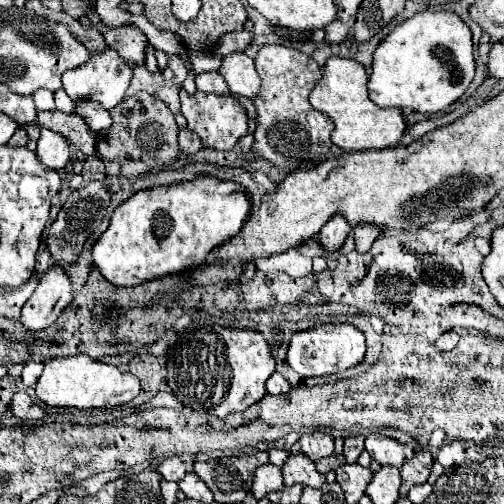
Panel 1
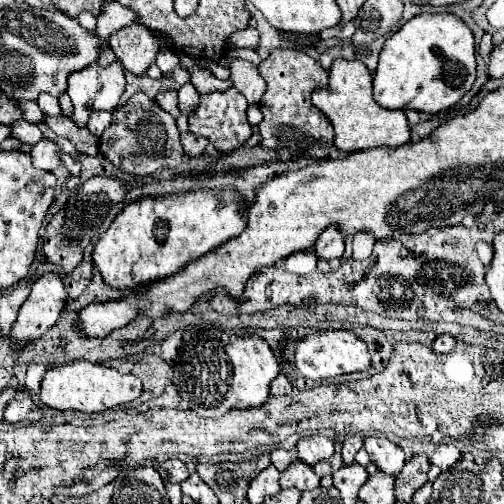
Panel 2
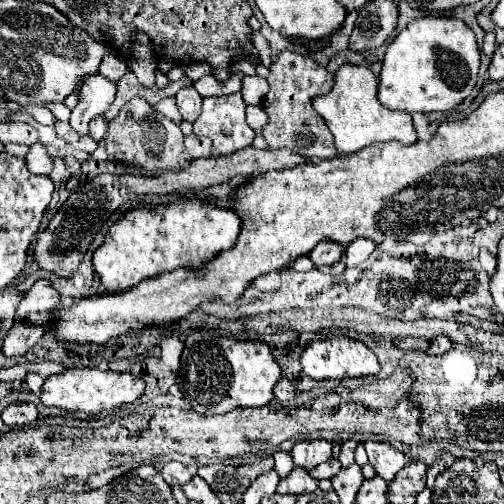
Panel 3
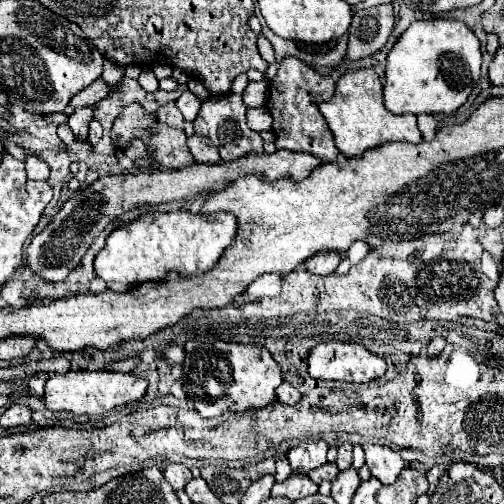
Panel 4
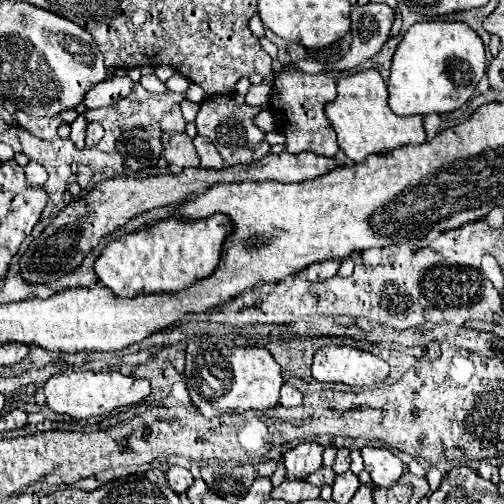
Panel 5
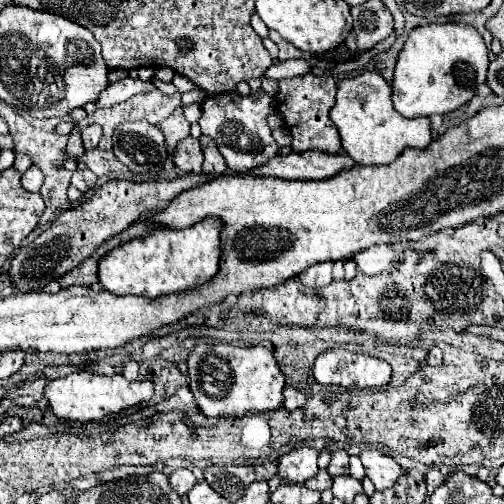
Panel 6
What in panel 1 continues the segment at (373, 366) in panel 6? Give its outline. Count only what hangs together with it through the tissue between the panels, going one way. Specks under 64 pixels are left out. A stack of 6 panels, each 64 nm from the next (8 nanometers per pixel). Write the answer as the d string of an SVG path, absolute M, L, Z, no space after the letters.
M350 322L342 324L322 324L316 328L308 328L302 332L294 332L286 350L286 362L300 376L326 376L334 372L342 372L358 362L362 362L366 352L364 334Z

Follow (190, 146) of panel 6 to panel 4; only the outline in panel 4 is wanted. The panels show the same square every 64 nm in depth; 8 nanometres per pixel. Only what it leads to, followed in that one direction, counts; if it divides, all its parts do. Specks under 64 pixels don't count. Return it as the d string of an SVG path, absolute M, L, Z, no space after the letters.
M128 104L120 116L114 120L114 128L112 128L112 144L116 150L124 150L124 144L128 144L128 140L134 140L136 136L140 136L140 140L148 140L148 144L152 144L152 162L158 166L164 166L168 170L178 170L184 168L188 164L192 164L192 154L186 146L186 134L184 130L176 130L164 122L160 122L156 116L144 116L144 112L140 112L140 104Z

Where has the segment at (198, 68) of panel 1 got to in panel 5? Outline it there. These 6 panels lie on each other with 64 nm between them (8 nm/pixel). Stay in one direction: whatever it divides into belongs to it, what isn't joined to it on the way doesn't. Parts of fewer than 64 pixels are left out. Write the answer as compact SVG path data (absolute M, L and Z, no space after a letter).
M182 100L180 102L180 108L182 108L182 114L184 114L184 118L186 118L186 122L194 122L194 118L196 118L196 114L198 114L198 108L200 108L200 104L196 104L196 102L190 102L190 100Z

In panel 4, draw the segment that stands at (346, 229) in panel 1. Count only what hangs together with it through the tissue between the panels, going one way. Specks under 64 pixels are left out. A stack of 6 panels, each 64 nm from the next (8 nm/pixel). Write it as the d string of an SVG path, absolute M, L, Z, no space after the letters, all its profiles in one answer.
M320 252L320 256L310 256L306 260L306 268L312 274L332 274L340 262L340 254L336 252Z

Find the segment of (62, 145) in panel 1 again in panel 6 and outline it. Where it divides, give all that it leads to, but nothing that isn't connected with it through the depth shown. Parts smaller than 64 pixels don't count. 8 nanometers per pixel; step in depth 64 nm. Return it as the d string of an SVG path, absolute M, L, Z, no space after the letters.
M30 166L24 176L22 176L22 186L28 190L28 192L38 192L40 186L44 182L44 172L38 168L38 166Z

